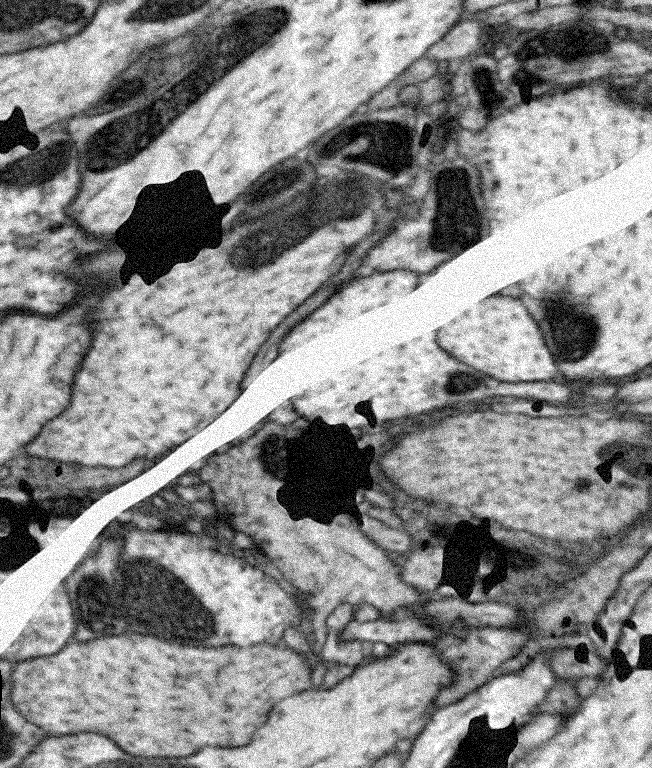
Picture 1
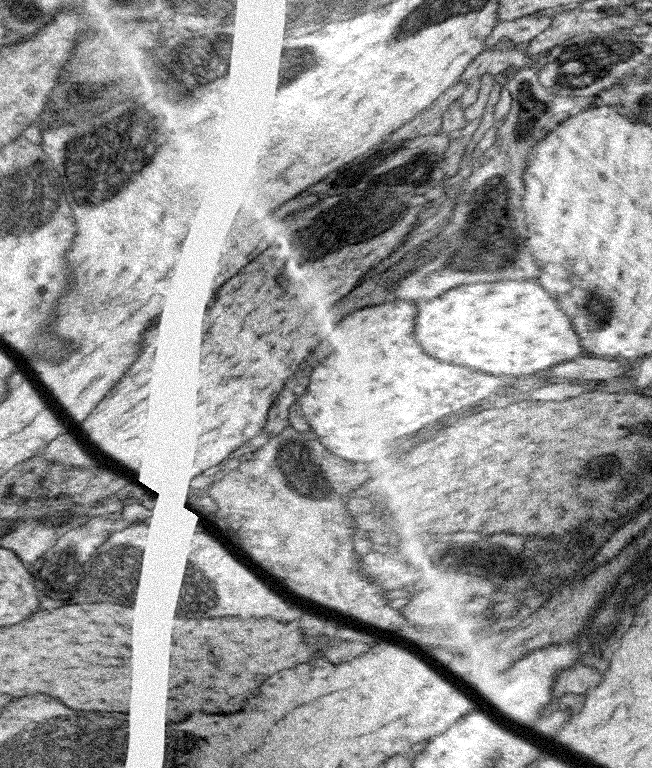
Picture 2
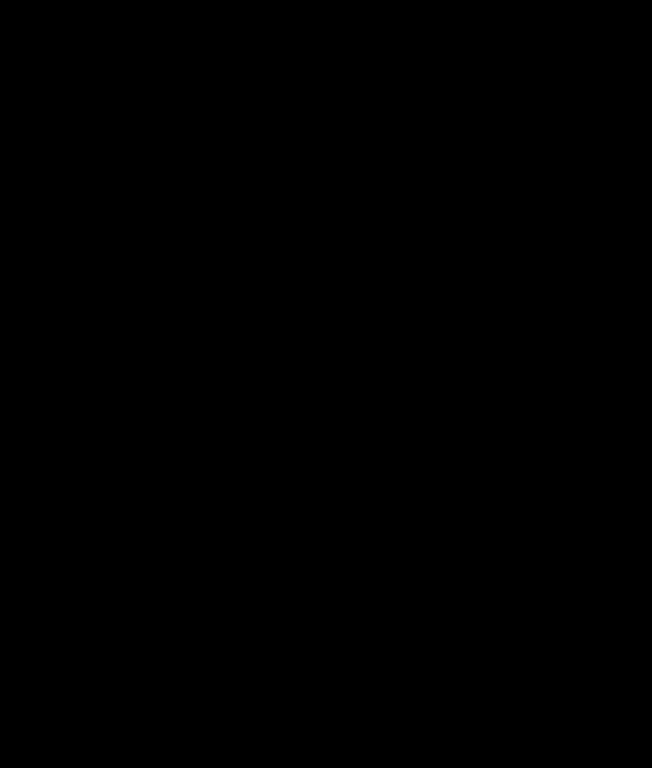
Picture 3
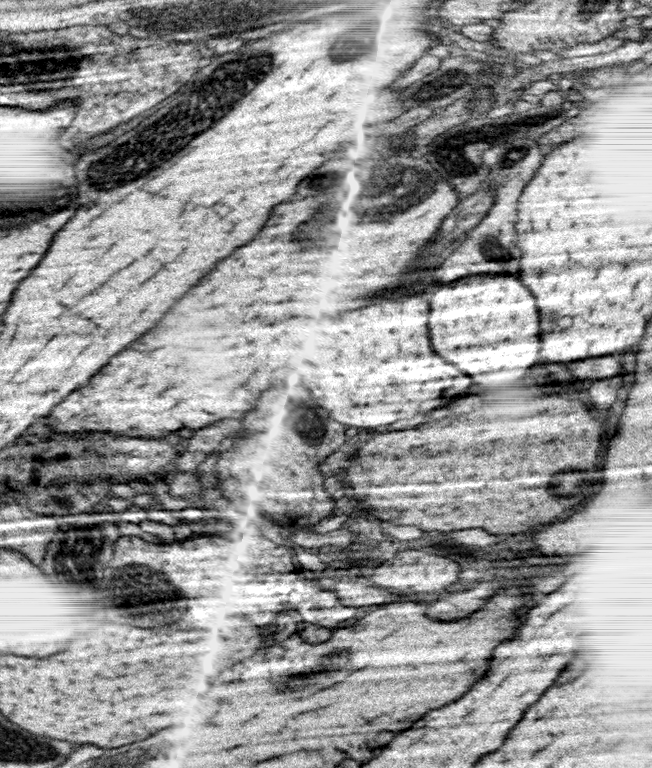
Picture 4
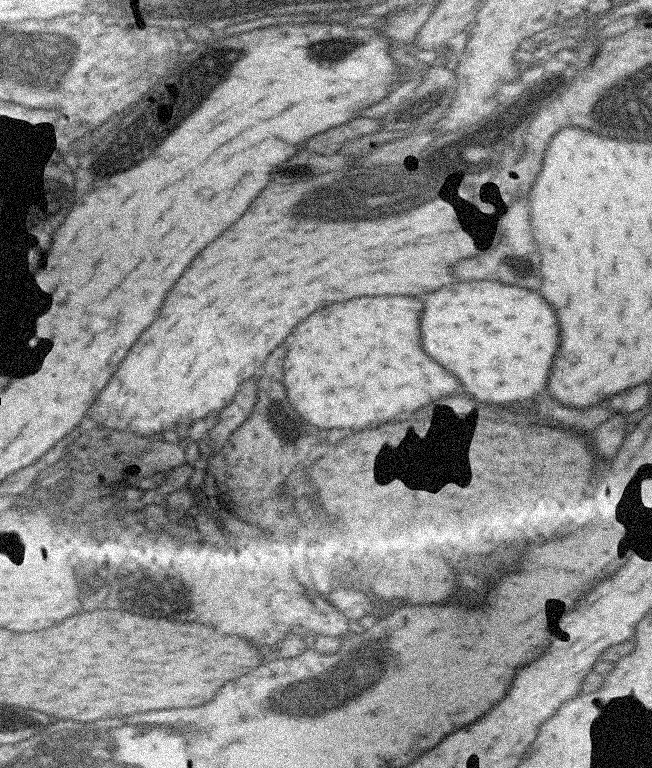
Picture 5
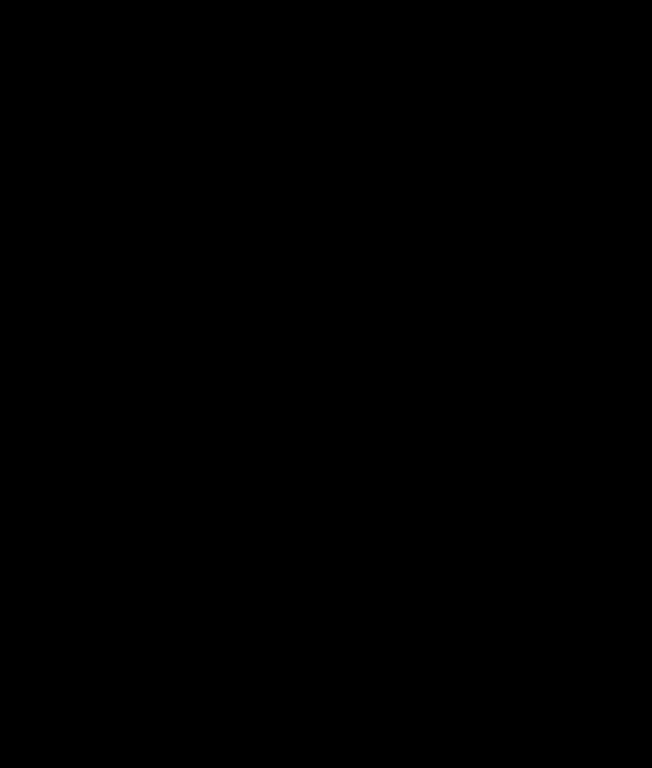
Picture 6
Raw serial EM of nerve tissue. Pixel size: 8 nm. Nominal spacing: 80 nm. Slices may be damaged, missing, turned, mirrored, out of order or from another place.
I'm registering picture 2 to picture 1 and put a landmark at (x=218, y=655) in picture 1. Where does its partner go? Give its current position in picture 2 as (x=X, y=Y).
(x=219, y=624)

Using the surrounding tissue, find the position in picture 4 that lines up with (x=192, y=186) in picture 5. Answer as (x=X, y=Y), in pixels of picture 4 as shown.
(x=211, y=201)

